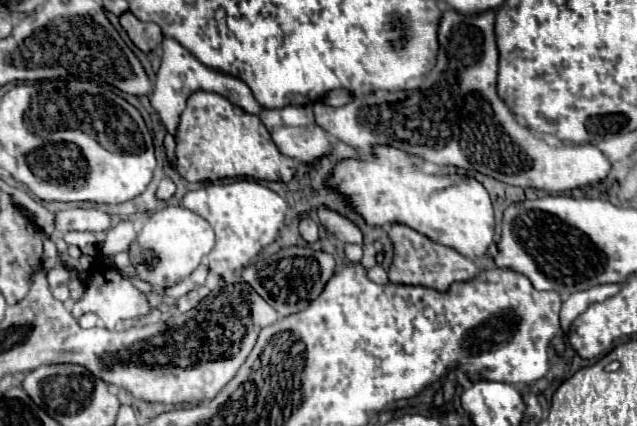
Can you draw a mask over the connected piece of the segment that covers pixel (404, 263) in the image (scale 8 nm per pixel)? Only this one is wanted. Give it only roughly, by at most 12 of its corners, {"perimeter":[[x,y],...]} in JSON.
{"perimeter":[[391,225],[389,281],[445,291],[477,275],[471,259]]}

